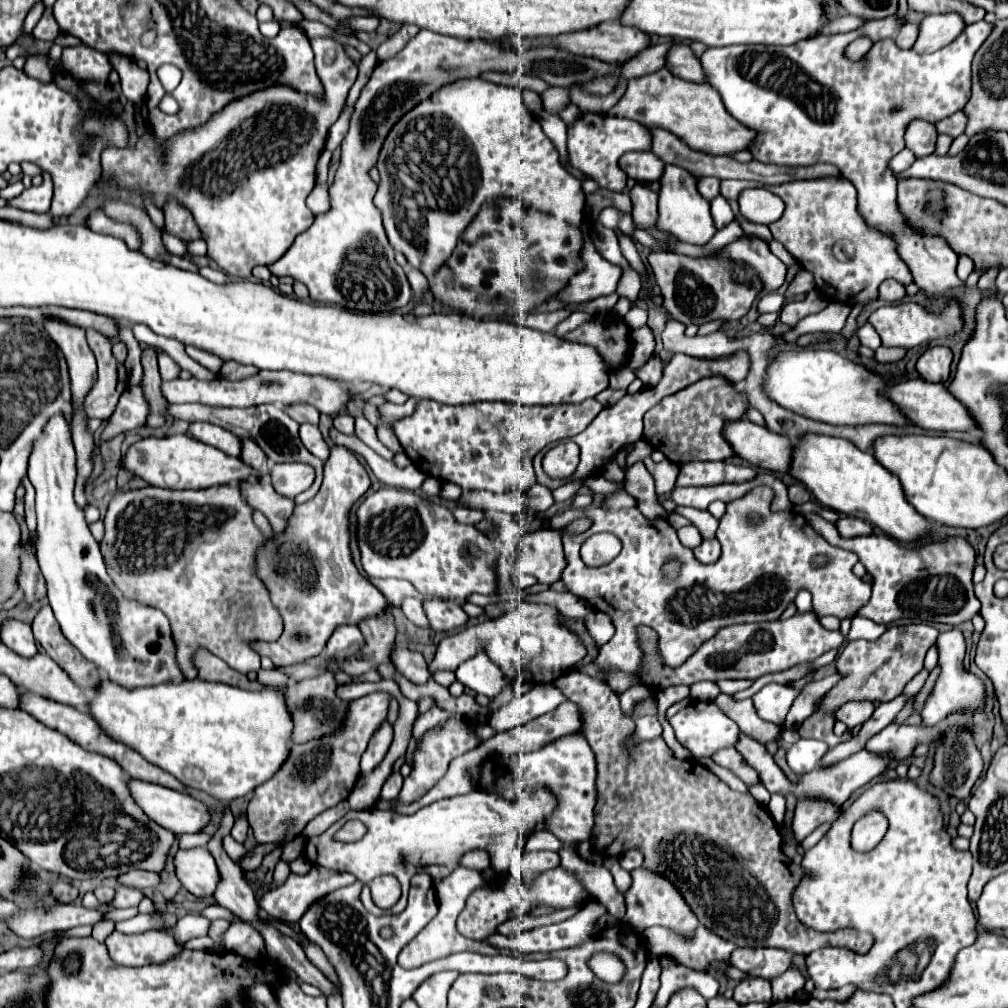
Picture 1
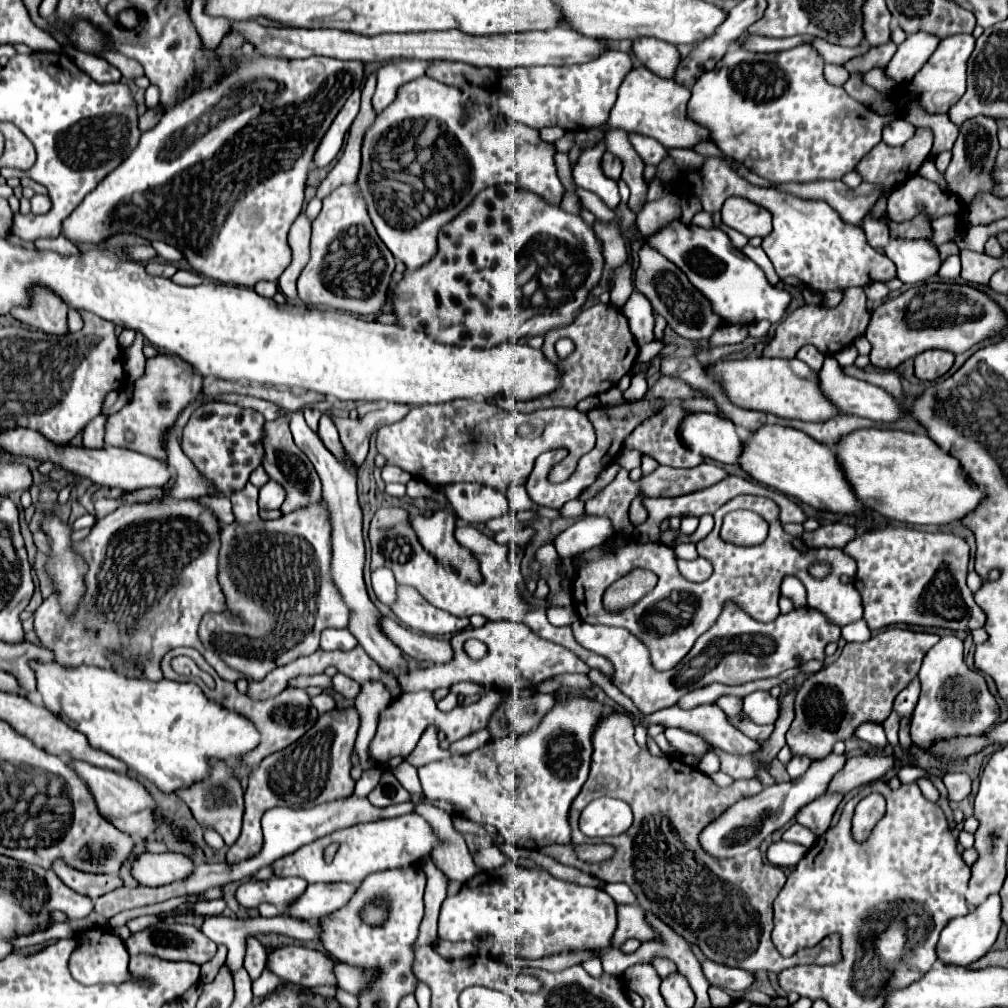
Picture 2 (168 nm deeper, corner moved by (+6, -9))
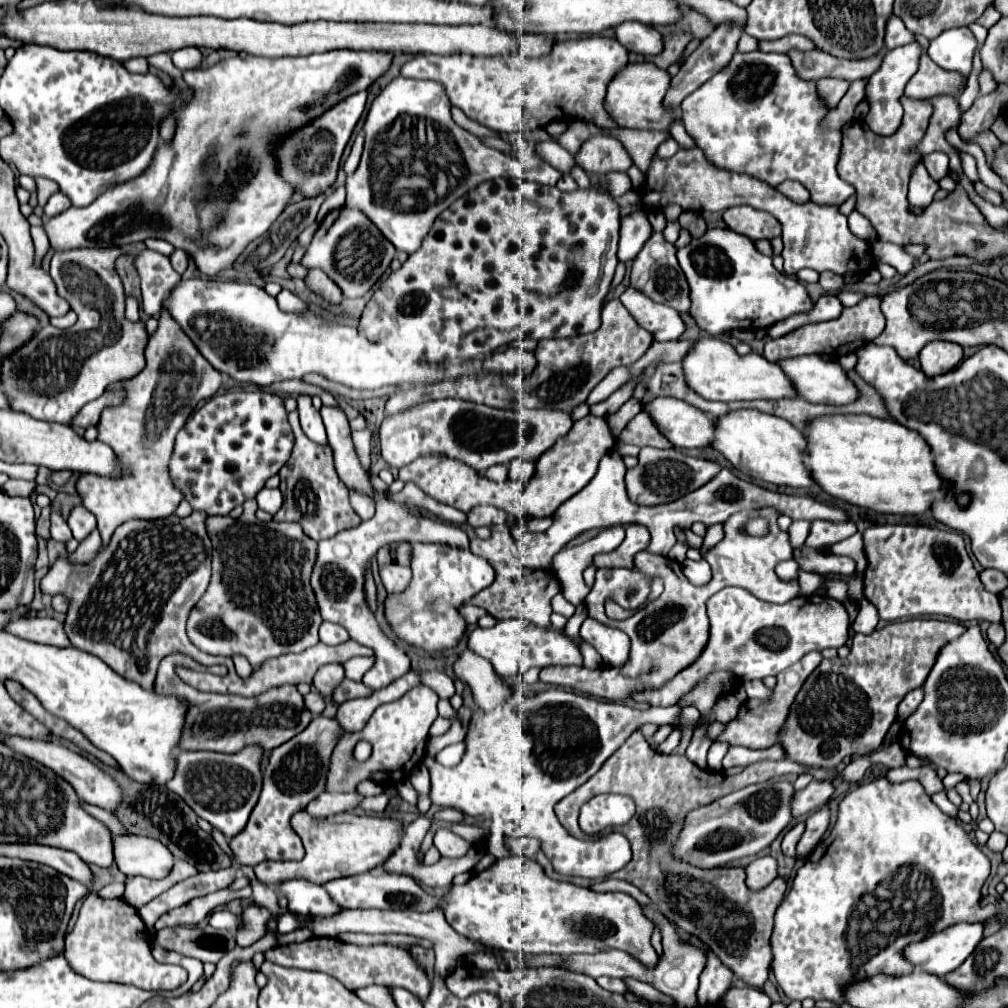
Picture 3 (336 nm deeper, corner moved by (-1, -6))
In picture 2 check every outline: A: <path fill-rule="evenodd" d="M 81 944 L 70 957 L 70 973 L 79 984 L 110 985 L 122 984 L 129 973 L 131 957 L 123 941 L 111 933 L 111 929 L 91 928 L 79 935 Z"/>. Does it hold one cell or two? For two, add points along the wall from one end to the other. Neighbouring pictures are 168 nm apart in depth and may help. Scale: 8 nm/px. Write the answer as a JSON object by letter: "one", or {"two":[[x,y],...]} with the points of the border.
{"A":"one"}

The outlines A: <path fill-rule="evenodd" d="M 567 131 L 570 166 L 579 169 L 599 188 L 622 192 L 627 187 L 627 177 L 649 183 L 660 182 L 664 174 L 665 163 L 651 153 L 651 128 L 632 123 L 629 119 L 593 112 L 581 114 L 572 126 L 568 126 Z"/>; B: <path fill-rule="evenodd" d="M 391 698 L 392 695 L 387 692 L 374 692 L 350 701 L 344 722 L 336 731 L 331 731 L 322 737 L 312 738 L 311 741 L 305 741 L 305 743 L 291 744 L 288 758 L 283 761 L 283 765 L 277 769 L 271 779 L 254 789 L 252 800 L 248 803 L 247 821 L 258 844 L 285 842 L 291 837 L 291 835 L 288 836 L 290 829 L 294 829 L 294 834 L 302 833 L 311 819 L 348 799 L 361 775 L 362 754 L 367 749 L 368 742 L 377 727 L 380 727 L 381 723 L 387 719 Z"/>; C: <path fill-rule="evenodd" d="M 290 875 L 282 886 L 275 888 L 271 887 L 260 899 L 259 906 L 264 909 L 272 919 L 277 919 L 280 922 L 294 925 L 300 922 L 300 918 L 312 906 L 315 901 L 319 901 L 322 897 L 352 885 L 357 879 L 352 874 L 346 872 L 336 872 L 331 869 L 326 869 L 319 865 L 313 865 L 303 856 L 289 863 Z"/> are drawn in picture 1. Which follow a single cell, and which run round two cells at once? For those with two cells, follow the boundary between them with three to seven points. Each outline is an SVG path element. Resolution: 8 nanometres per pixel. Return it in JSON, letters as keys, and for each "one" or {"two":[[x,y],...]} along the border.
{"A":{"two":[[650,151],[627,151],[618,160],[618,167],[627,176]]},"B":"one","C":{"two":[[313,865],[306,874],[290,874]]}}

